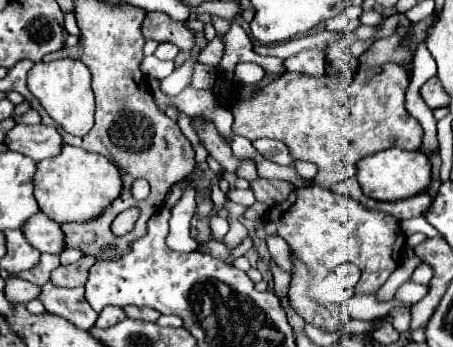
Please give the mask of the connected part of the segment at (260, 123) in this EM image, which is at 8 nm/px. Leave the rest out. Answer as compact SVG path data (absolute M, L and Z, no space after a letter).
M386 65L384 73L370 75L364 69L358 69L354 77L348 81L342 75L324 75L324 77L308 77L302 73L286 73L276 81L270 81L258 95L246 99L232 107L234 125L232 131L236 135L248 137L250 141L270 137L288 145L294 159L312 161L318 165L316 183L324 189L332 185L356 177L356 163L370 153L384 151L388 147L400 147L406 151L420 149L422 143L422 127L414 121L404 107L404 91L408 83L408 73L398 65Z

